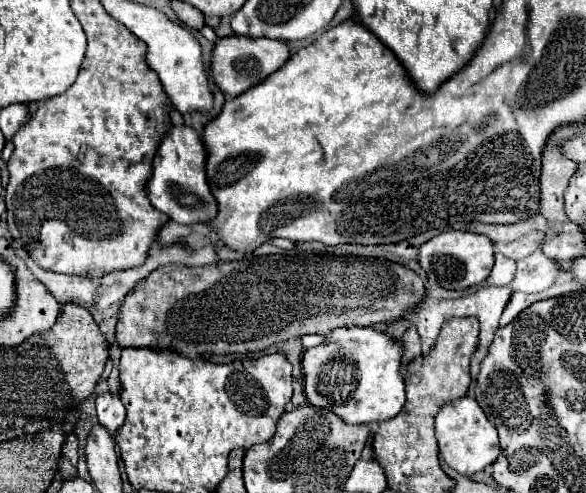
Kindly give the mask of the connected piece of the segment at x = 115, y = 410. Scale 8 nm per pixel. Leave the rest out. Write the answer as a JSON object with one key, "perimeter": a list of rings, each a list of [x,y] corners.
{"perimeter":[[[111,392],[101,394],[97,398],[97,418],[99,418],[99,424],[111,436],[115,436],[117,430],[123,426],[123,420],[125,420],[125,406],[121,404],[119,396],[113,396]]]}

